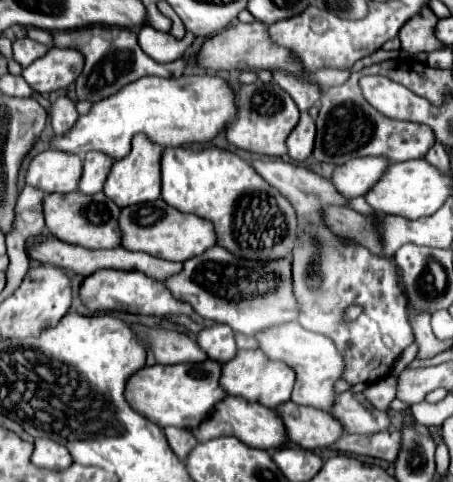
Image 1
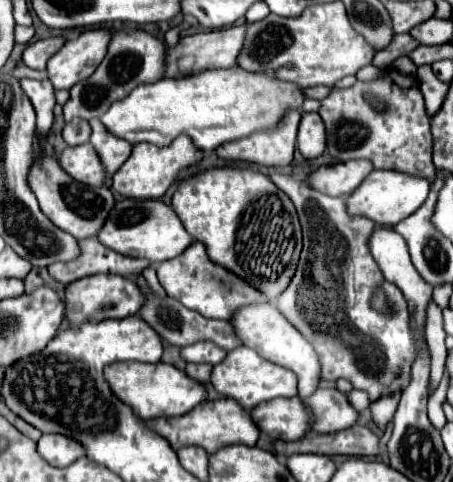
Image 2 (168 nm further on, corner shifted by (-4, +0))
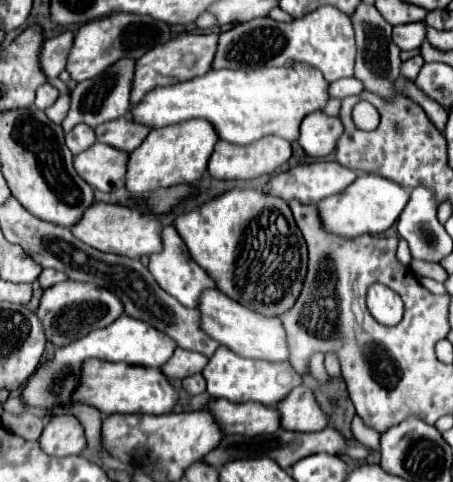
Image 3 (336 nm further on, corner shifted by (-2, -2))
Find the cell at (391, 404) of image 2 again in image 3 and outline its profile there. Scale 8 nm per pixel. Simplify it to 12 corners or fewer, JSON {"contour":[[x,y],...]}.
{"contour":[[358,415],[351,430],[361,444],[371,450],[379,448],[379,434],[363,424]]}

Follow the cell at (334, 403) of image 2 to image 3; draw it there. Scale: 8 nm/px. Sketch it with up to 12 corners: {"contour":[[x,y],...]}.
{"contour":[[309,386],[277,404],[281,426],[319,432],[329,426]]}

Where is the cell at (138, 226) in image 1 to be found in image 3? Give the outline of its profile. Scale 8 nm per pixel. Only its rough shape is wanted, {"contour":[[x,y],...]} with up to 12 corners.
{"contour":[[93,204],[71,228],[127,258],[163,250],[161,222],[123,204]]}

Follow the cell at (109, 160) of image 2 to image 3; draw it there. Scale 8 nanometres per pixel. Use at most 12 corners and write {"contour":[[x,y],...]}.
{"contour":[[127,116],[95,128],[97,142],[133,152],[149,128]]}

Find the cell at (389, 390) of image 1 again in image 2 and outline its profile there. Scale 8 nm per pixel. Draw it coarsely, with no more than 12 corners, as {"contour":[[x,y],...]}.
{"contour":[[359,390],[345,392],[355,410],[369,408],[369,398]]}

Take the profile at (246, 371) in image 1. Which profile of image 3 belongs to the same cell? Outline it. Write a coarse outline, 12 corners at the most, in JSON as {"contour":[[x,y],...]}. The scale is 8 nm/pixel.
{"contour":[[219,346],[203,368],[207,392],[277,406],[303,378],[289,362]]}

